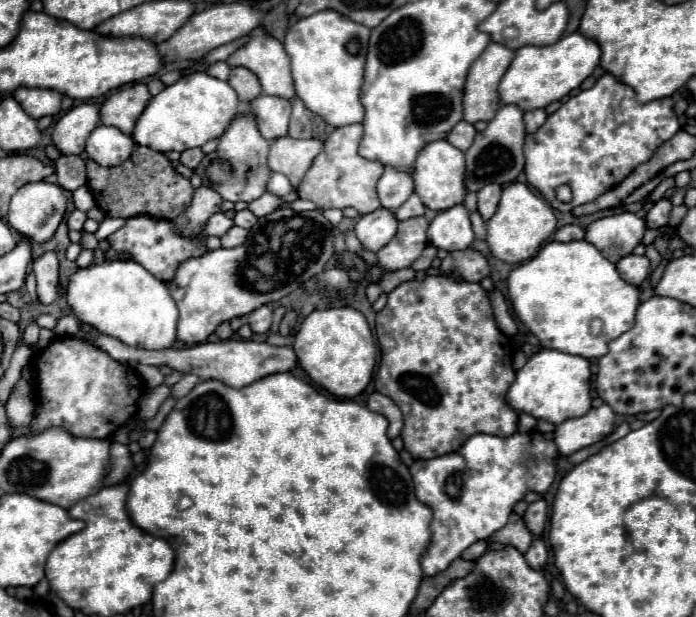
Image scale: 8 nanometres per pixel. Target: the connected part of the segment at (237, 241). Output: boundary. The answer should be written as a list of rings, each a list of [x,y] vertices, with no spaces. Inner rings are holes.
[[[233,226],[231,230],[227,230],[223,236],[221,236],[221,246],[223,248],[233,248],[233,246],[241,246],[247,238],[247,230],[245,228],[239,228],[239,226]]]

